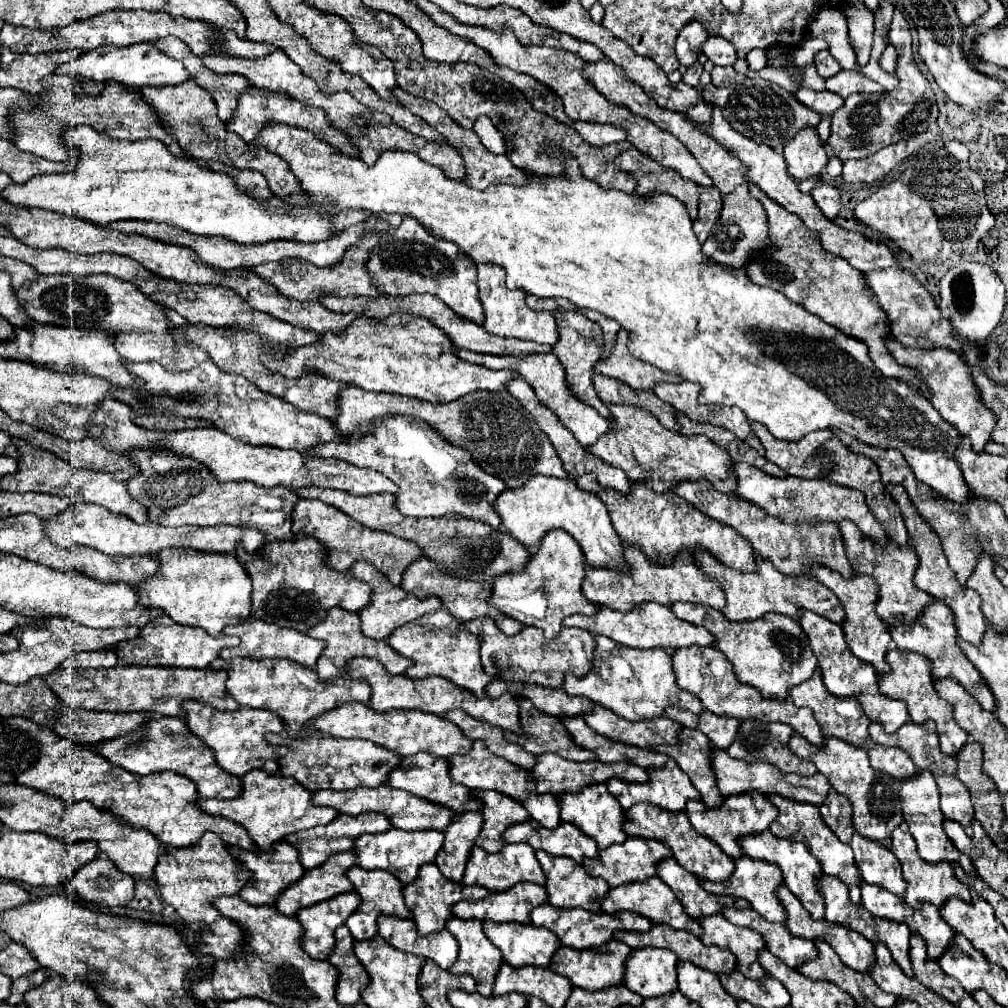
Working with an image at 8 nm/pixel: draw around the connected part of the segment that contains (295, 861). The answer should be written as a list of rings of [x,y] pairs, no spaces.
[[[280,842],[280,844],[276,844],[276,848],[272,848],[272,852],[262,852],[262,854],[244,852],[240,848],[230,848],[230,852],[232,852],[232,856],[236,856],[244,864],[244,868],[254,872],[254,884],[248,884],[248,888],[244,888],[244,892],[240,892],[240,896],[254,906],[276,908],[276,902],[284,894],[284,890],[288,886],[292,886],[294,882],[298,882],[306,872],[304,866],[300,864],[298,848],[288,842]]]

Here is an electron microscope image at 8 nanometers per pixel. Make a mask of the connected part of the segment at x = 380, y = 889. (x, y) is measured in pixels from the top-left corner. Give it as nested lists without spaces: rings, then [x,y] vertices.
[[[354,866],[348,870],[348,878],[352,880],[356,892],[362,898],[360,908],[346,920],[348,930],[352,932],[354,940],[368,940],[378,934],[378,916],[396,916],[396,918],[408,918],[412,920],[412,912],[404,904],[404,894],[402,894],[402,882],[386,872],[386,870],[364,870],[360,866]]]

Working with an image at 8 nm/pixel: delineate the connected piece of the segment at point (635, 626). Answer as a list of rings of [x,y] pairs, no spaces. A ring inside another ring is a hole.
[[[642,604],[640,608],[636,608],[636,612],[616,612],[612,608],[600,606],[600,612],[596,616],[572,614],[568,618],[564,618],[564,626],[586,628],[592,634],[608,636],[608,638],[612,638],[618,644],[624,644],[628,648],[666,648],[666,650],[670,648],[670,650],[678,650],[678,648],[688,648],[692,644],[702,646],[702,648],[716,644],[716,638],[706,628],[694,626],[686,620],[680,620],[676,614],[672,614],[672,610],[668,606],[662,606],[662,604]]]

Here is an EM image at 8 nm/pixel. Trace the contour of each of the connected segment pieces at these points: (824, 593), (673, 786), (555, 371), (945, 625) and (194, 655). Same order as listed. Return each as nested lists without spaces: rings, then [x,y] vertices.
[[[696,552],[696,562],[700,564],[702,572],[706,572],[708,576],[714,576],[722,584],[724,594],[726,594],[726,606],[724,606],[722,614],[728,620],[750,622],[750,620],[758,620],[760,616],[764,616],[768,612],[784,614],[784,616],[798,620],[800,610],[810,610],[810,612],[816,612],[820,616],[836,622],[836,624],[844,622],[844,608],[842,608],[840,600],[836,598],[836,594],[832,594],[830,588],[826,588],[812,576],[784,576],[766,560],[758,562],[756,572],[742,572],[742,570],[734,570],[734,568],[722,564],[710,552]]]
[[[672,758],[668,760],[668,764],[664,768],[650,768],[648,776],[650,776],[650,782],[646,786],[644,784],[624,784],[622,780],[608,780],[608,790],[622,804],[624,810],[628,810],[636,804],[654,804],[662,810],[680,812],[686,808],[688,800],[700,800],[700,792],[696,792],[696,788],[692,788],[692,782],[688,780],[688,776],[684,772],[680,772],[680,766]]]
[[[462,350],[460,358],[472,362],[472,364],[484,364],[492,370],[502,370],[502,368],[512,368],[514,372],[520,372],[520,376],[530,382],[530,386],[536,390],[536,396],[540,398],[542,404],[546,404],[560,420],[562,424],[578,438],[578,442],[584,448],[590,448],[604,432],[612,430],[612,422],[602,418],[594,408],[590,408],[588,404],[582,404],[574,392],[570,392],[570,386],[566,384],[564,376],[566,370],[560,364],[560,360],[554,354],[532,354],[532,356],[494,356],[494,354],[478,354],[478,352],[470,352],[470,350]]]
[[[934,600],[928,608],[924,608],[924,616],[920,616],[920,620],[916,624],[906,624],[906,626],[894,626],[890,630],[892,640],[896,642],[896,646],[900,650],[908,650],[908,652],[916,652],[922,654],[924,658],[928,658],[932,662],[932,676],[936,680],[942,678],[956,678],[978,702],[984,710],[988,712],[996,712],[996,700],[992,696],[992,690],[988,688],[988,684],[984,682],[982,674],[970,664],[970,660],[964,656],[964,652],[960,650],[960,646],[956,644],[958,640],[958,630],[954,624],[954,614],[948,606],[944,606],[942,602]]]
[[[162,614],[156,620],[148,622],[140,636],[134,640],[124,640],[116,646],[118,662],[122,664],[140,664],[140,666],[188,666],[188,668],[208,668],[216,658],[220,658],[220,650],[228,646],[236,646],[240,640],[236,636],[210,636],[204,628],[182,626],[176,624],[170,616]]]

